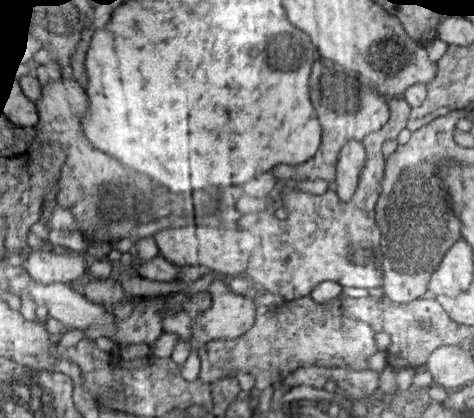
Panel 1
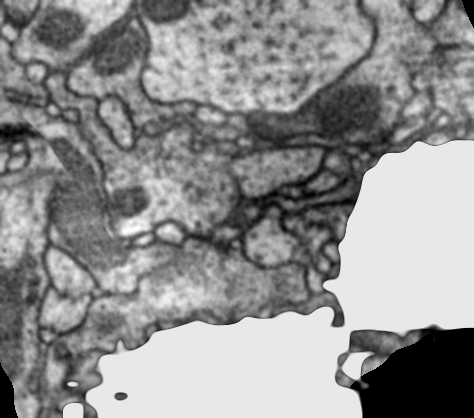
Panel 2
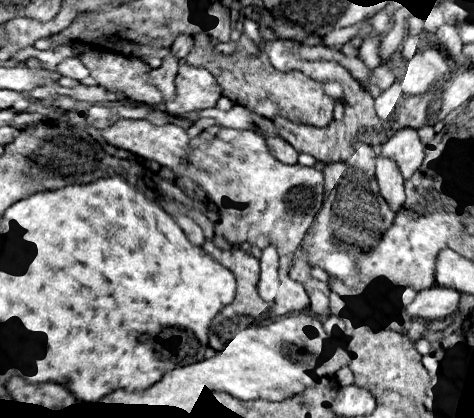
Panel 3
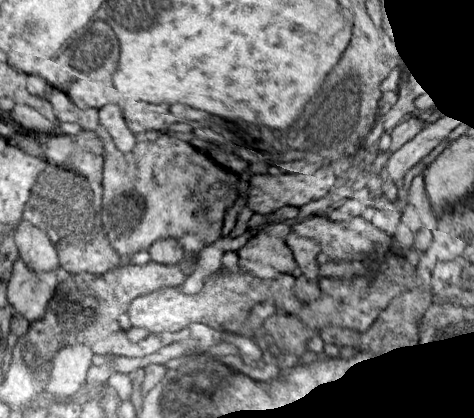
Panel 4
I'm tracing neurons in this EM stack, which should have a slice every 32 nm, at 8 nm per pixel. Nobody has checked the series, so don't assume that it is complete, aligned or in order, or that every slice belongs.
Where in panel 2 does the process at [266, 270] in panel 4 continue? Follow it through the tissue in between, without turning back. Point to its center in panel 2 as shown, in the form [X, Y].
[265, 242]

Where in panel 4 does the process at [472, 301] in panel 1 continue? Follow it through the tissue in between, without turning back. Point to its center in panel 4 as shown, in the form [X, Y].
[30, 293]

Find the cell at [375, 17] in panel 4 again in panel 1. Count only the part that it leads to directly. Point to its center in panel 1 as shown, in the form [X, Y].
[29, 86]

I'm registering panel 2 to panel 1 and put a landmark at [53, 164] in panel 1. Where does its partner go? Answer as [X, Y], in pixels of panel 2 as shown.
[413, 61]

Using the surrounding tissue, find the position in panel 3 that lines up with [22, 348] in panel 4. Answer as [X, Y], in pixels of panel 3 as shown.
[435, 115]

